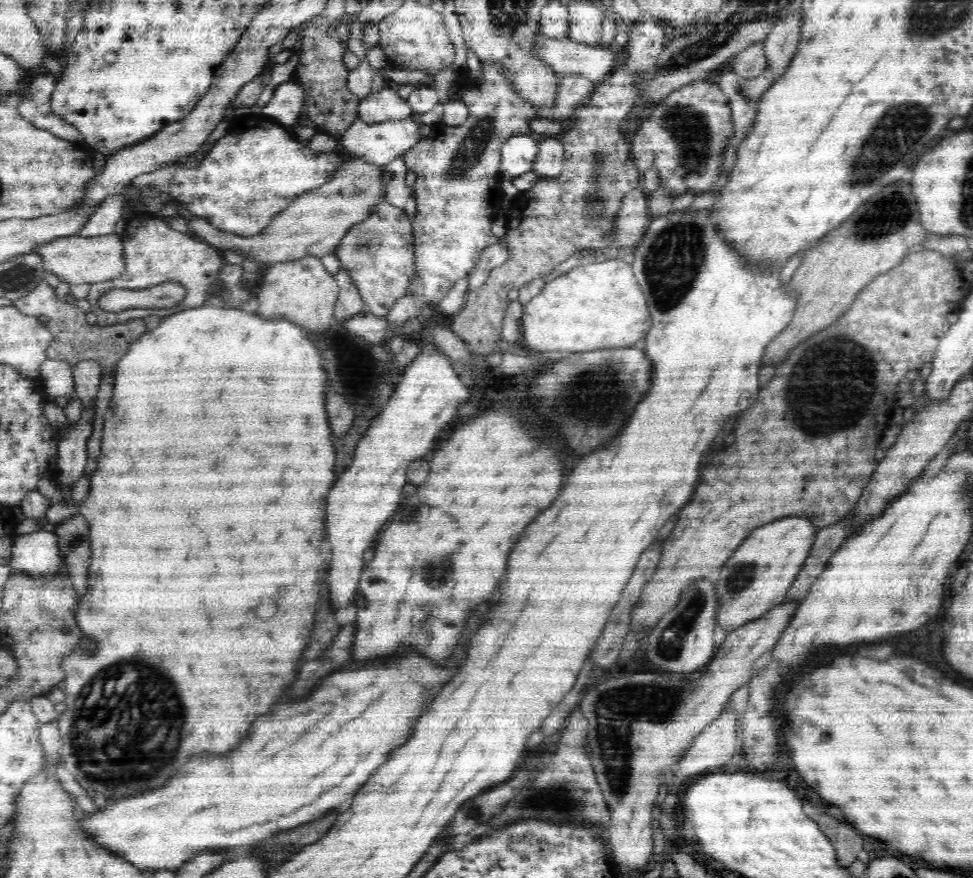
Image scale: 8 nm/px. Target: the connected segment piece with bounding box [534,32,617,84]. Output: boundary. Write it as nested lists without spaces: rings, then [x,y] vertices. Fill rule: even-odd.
[[[540,34],[534,44],[536,55],[560,76],[581,75],[600,83],[611,73],[616,59],[616,47],[589,46],[566,39],[551,40]]]

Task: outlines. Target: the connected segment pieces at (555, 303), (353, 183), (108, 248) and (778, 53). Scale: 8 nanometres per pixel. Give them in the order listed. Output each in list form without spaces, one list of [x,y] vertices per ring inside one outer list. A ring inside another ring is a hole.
[[[596,260],[584,268],[574,268],[545,284],[542,292],[533,295],[523,308],[520,320],[521,342],[530,352],[560,351],[586,352],[596,348],[616,348],[632,346],[638,342],[652,326],[646,300],[636,284],[629,260]]]
[[[351,158],[351,160],[344,162],[340,166],[329,182],[326,182],[326,185],[298,196],[296,200],[290,203],[290,206],[287,206],[282,212],[274,216],[265,229],[262,229],[254,236],[240,236],[230,231],[222,231],[208,224],[206,218],[192,215],[188,212],[183,212],[182,216],[187,220],[191,235],[195,235],[218,250],[241,252],[246,258],[256,260],[259,264],[271,266],[278,264],[278,262],[293,261],[294,259],[307,256],[320,258],[334,252],[352,226],[367,219],[369,214],[375,209],[375,206],[384,199],[385,190],[382,187],[382,172],[384,172],[382,166],[364,162],[361,158]]]
[[[112,232],[110,235],[84,237],[78,234],[55,238],[34,250],[42,259],[43,270],[52,272],[61,282],[68,284],[94,284],[112,280],[125,271],[123,244],[121,237]]]
[[[789,14],[779,20],[767,34],[764,44],[768,68],[775,76],[786,73],[801,40],[802,14]]]

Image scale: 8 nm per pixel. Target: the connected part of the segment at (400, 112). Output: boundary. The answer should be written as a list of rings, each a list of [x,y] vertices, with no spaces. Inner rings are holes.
[[[385,88],[360,99],[358,117],[368,124],[412,117],[411,107],[398,93]]]

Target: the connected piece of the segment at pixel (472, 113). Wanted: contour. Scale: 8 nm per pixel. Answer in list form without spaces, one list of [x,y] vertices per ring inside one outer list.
[[[483,62],[480,80],[472,81],[469,70],[462,70],[454,84],[463,88],[464,103],[469,116],[463,125],[450,126],[440,121],[435,125],[435,133],[418,141],[408,152],[403,154],[408,169],[417,175],[414,189],[416,212],[412,216],[412,234],[414,235],[414,276],[408,282],[404,297],[398,298],[385,316],[391,326],[404,325],[416,318],[421,308],[432,303],[432,312],[438,309],[439,302],[450,290],[452,284],[460,278],[468,278],[478,262],[481,250],[498,241],[491,226],[495,213],[500,210],[504,193],[501,188],[501,148],[510,137],[535,135],[528,125],[528,120],[543,116],[543,110],[537,110],[528,100],[514,91],[511,80],[505,76],[507,70],[500,62]]]

